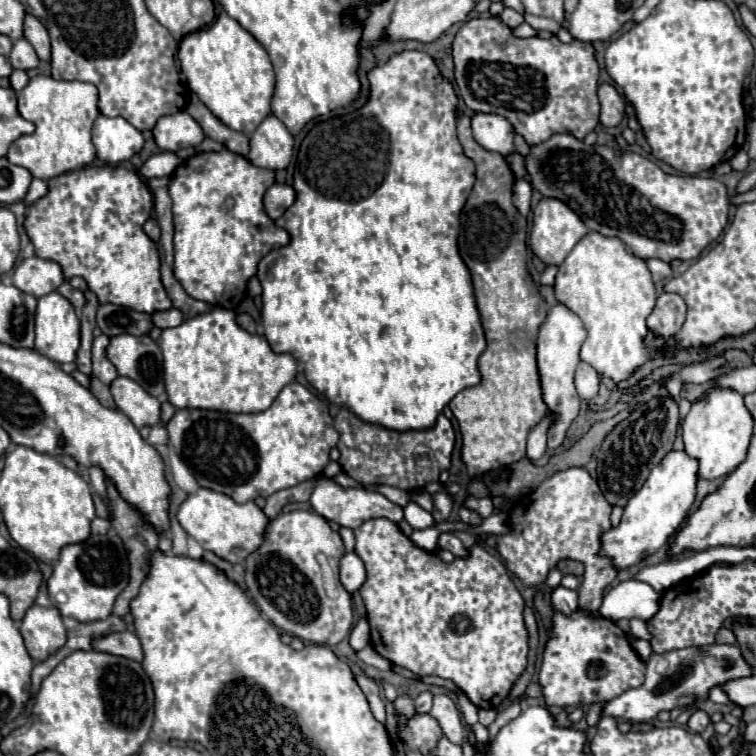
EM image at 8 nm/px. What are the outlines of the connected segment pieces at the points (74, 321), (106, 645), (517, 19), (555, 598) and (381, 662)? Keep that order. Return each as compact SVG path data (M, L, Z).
M57 291L37 299L35 313L35 351L43 353L55 363L73 363L79 349L79 319L73 305Z
M131 631L111 633L103 639L97 639L97 641L93 641L93 649L111 653L111 655L119 655L119 657L127 657L133 661L143 661L143 649L141 649L139 637Z
M505 9L505 11L499 15L499 19L501 19L507 27L511 27L511 29L523 23L523 15L517 13L517 11L513 11L513 9Z
M557 587L551 593L551 601L553 601L553 607L559 613L571 615L577 609L577 591L571 591L571 589L565 589L565 587Z
M367 646L366 648L357 651L357 656L364 663L374 666L381 671L392 670L392 663L381 657L371 646Z

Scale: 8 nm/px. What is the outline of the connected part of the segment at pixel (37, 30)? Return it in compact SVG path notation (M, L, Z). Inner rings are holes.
M33 15L25 17L25 39L33 45L33 49L37 51L37 55L43 61L51 59L51 43L49 43L49 33L45 29L45 25L35 19Z

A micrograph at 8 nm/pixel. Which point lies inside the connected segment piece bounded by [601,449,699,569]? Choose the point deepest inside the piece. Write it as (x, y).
(651, 517)

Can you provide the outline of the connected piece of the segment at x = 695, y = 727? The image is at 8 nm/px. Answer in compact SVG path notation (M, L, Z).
M697 709L697 711L693 711L693 715L691 715L691 719L689 719L689 729L691 731L695 731L695 733L701 733L707 725L709 725L709 715L705 713L705 711L701 711L701 709Z

